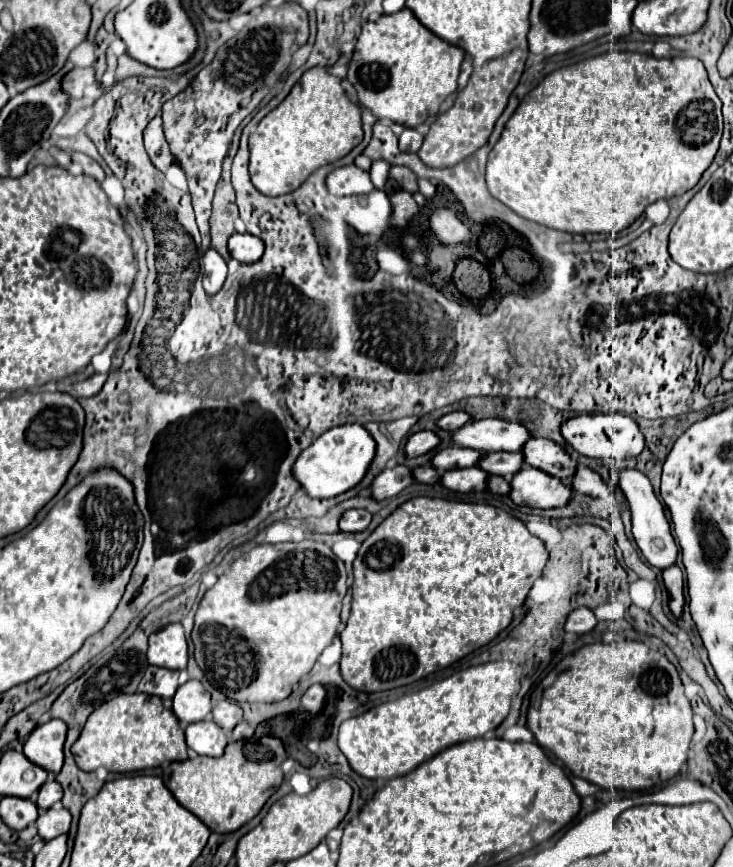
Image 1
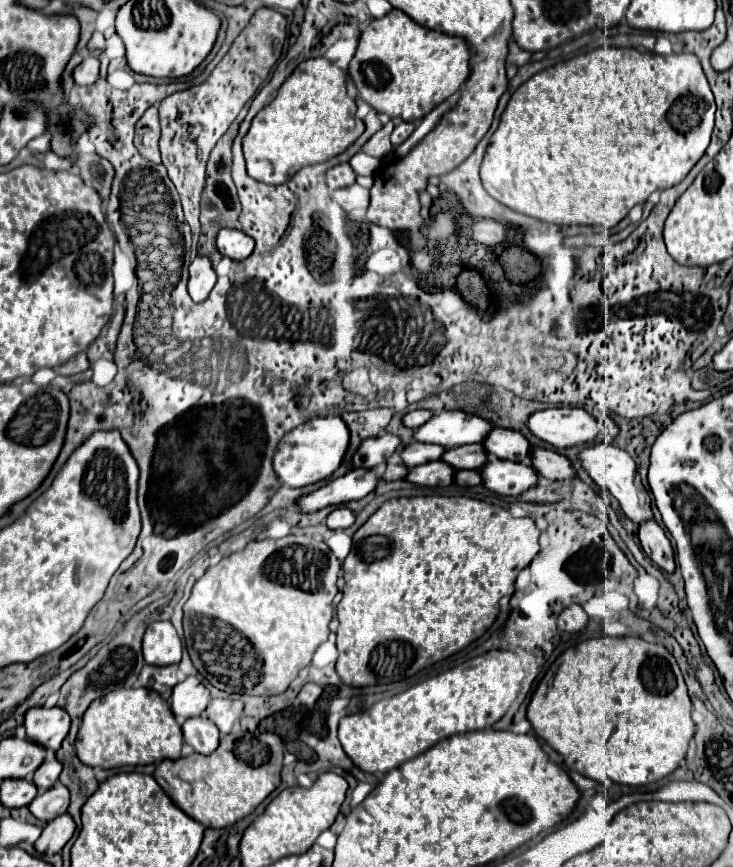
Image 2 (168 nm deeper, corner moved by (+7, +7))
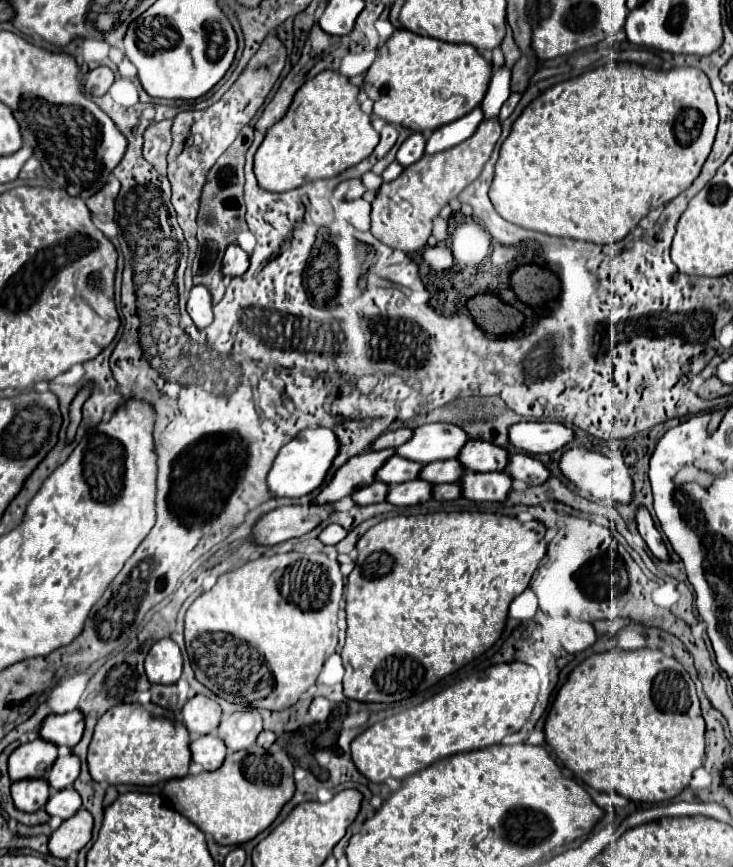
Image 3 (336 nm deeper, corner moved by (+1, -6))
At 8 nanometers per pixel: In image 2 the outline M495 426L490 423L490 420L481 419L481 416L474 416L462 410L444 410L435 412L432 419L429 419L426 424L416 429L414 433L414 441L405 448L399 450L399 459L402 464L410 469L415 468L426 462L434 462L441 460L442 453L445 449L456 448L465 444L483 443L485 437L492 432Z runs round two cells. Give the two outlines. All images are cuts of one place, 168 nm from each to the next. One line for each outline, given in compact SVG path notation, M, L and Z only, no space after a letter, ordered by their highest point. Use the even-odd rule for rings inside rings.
M462 410L435 412L432 419L416 429L414 441L437 444L443 449L465 444L483 443L495 426L490 420L481 419Z
M412 441L405 448L399 450L398 456L400 462L411 469L426 462L441 460L442 453L445 453L445 449L437 444Z

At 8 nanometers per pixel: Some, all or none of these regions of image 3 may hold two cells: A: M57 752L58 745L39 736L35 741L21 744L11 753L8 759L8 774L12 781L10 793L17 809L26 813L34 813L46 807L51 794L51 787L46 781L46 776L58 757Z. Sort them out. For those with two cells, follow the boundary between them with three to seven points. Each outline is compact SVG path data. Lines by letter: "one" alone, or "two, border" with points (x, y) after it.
A: two, border (45, 778), (22, 779), (12, 782)

